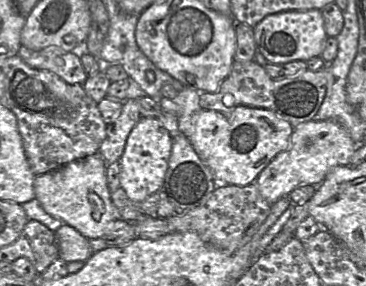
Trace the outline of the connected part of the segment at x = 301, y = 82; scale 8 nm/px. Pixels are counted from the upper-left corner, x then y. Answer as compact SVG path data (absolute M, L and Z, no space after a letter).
M255 60L233 61L227 77L216 92L200 92L200 105L206 110L232 111L238 105L269 109L287 120L293 128L314 118L329 85L329 65L319 70L306 69L297 76L274 79Z

